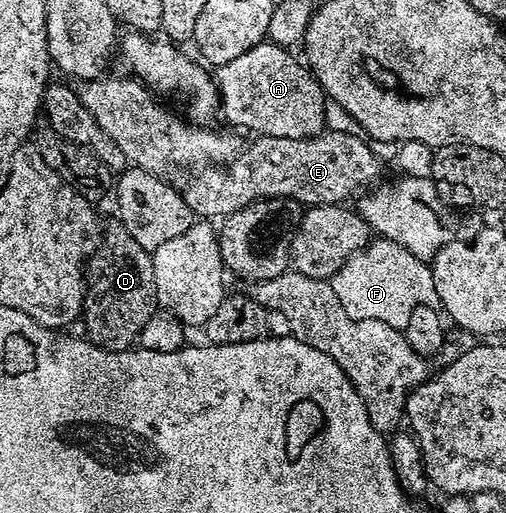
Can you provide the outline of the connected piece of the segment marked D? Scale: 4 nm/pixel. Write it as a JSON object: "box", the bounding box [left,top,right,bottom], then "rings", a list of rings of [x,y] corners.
{"box":[81,222,157,352],"rings":[[[118,222],[106,225],[107,248],[85,265],[87,292],[83,296],[81,325],[86,339],[104,352],[126,352],[138,341],[143,327],[157,312],[152,253],[142,248]]]}

